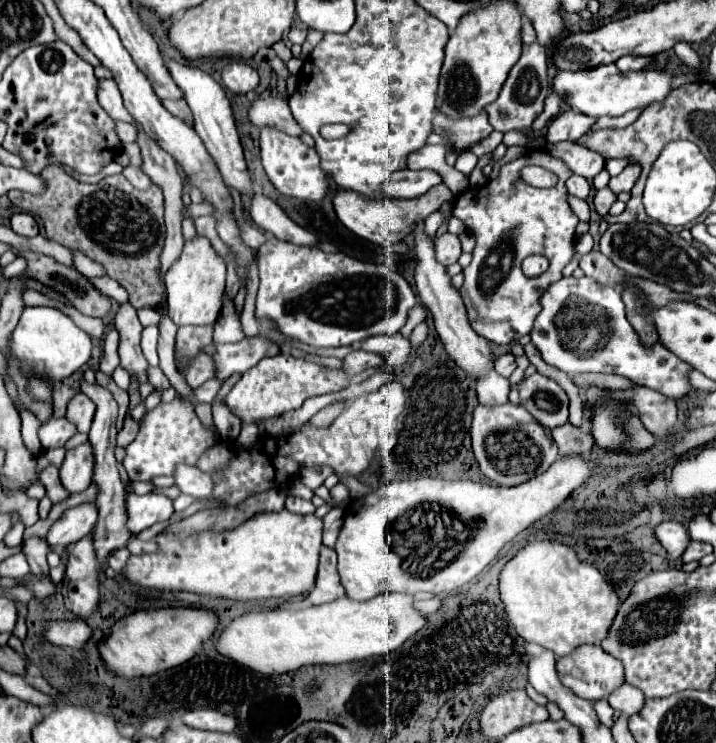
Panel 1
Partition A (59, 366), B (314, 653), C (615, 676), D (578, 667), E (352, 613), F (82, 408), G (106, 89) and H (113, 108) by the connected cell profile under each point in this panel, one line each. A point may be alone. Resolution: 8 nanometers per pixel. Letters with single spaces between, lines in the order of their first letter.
A
B E
C D
F
G H

